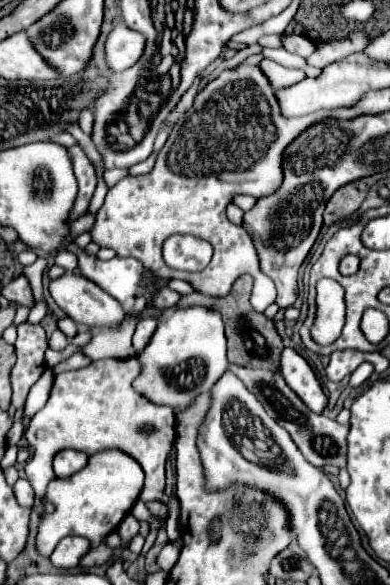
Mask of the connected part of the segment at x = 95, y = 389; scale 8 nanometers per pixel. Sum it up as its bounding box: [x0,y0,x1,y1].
[25,358,175,514]

